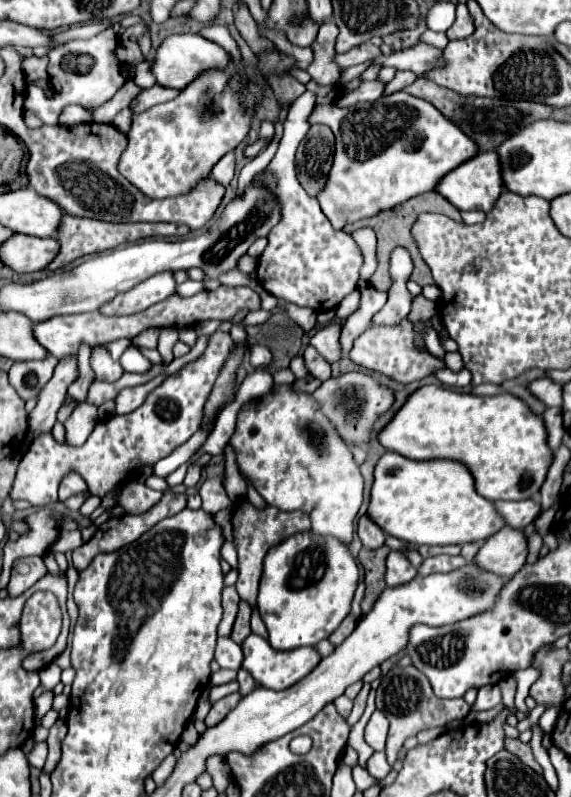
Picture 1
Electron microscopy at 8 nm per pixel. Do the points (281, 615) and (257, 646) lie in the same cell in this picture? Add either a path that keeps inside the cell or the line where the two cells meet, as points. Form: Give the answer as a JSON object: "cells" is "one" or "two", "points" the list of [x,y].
{"cells":"two","points":[[268,638],[269,643],[276,650],[281,651],[290,651],[293,649],[298,649],[299,647],[313,646]]}

